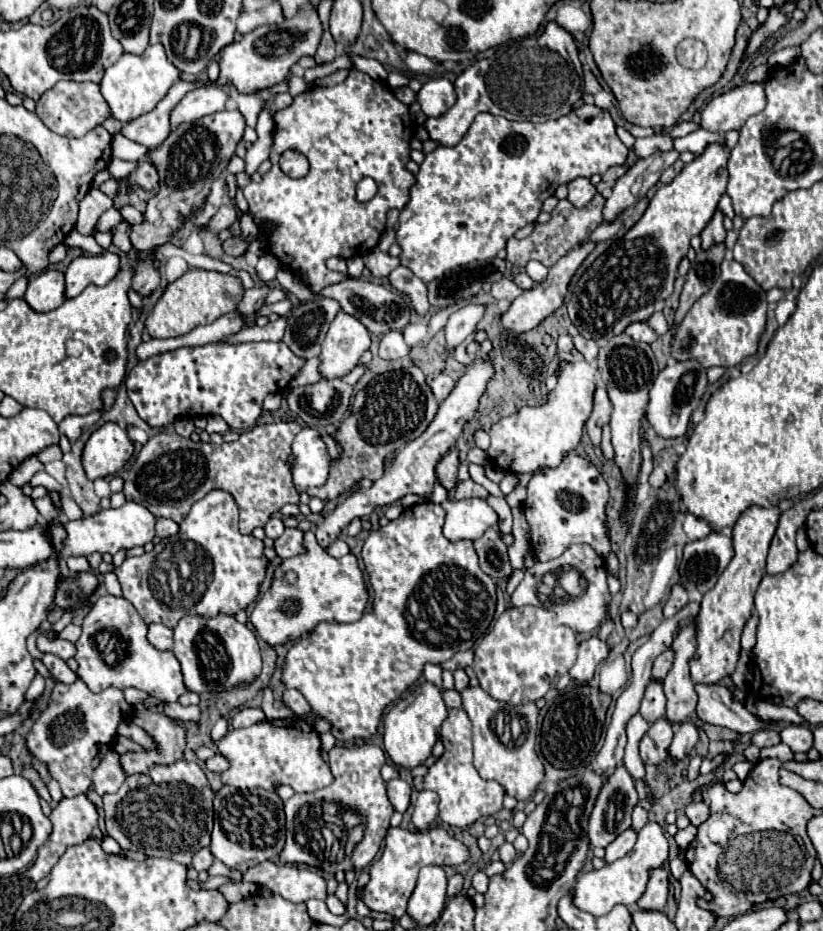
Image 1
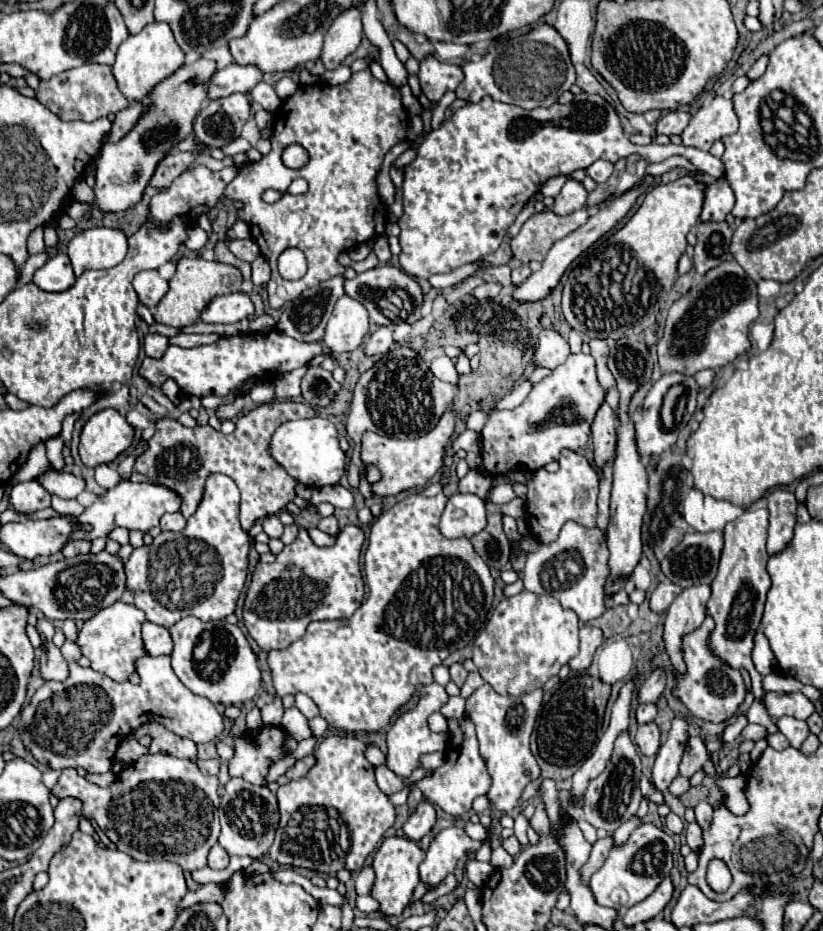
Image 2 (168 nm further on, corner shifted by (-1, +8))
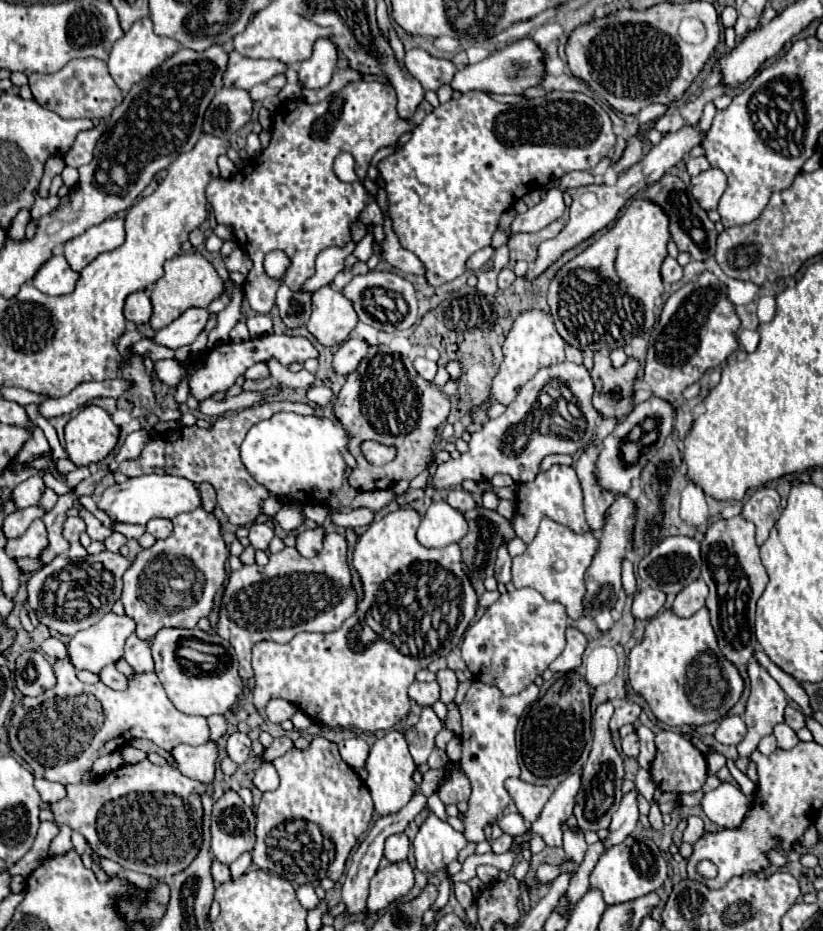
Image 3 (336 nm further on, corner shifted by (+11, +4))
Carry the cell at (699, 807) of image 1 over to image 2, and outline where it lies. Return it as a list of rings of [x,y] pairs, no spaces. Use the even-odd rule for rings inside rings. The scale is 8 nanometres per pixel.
[[[702,801],[702,803],[698,803],[698,805],[694,807],[694,811],[696,811],[696,821],[698,821],[698,825],[700,825],[702,829],[708,829],[710,823],[712,823],[712,813],[714,813],[714,809],[712,809],[706,801]]]

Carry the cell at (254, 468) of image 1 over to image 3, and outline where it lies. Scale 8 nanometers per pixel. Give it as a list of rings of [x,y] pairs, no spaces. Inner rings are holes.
[[[264,401],[258,407],[248,407],[234,415],[220,417],[218,421],[214,421],[212,429],[200,429],[198,425],[194,425],[194,427],[180,427],[170,433],[154,435],[154,437],[150,437],[150,441],[146,443],[146,447],[142,449],[138,459],[120,463],[120,471],[126,477],[140,477],[140,475],[148,475],[148,473],[176,475],[176,477],[184,477],[184,479],[192,481],[196,487],[202,481],[208,481],[210,485],[214,485],[214,489],[218,493],[218,505],[224,511],[224,515],[230,519],[230,523],[248,527],[262,513],[262,501],[270,497],[270,491],[264,485],[260,485],[258,481],[254,481],[252,475],[246,471],[244,463],[240,461],[240,443],[244,441],[244,437],[252,425],[260,423],[262,419],[270,419],[272,415],[282,413],[282,411],[294,411],[298,415],[314,413],[314,409],[304,403],[276,403],[276,401],[268,403],[268,401]]]

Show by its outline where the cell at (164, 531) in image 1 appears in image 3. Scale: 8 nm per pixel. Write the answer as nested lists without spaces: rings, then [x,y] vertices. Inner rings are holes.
[[[150,519],[146,531],[152,533],[156,539],[166,539],[172,535],[172,521],[170,519]]]

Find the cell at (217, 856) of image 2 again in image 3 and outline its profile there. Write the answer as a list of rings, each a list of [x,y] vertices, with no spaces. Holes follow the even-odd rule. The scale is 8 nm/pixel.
[[[212,859],[212,867],[210,867],[210,873],[212,873],[212,879],[214,879],[214,883],[216,883],[216,885],[230,881],[230,871],[228,871],[228,865],[220,863],[218,859]]]

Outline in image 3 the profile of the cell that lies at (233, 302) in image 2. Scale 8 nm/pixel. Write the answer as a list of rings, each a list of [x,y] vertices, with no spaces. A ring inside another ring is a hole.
[[[188,307],[176,321],[172,321],[168,327],[160,329],[152,341],[178,349],[184,345],[190,345],[196,341],[200,331],[206,327],[210,319],[210,311],[204,307]]]

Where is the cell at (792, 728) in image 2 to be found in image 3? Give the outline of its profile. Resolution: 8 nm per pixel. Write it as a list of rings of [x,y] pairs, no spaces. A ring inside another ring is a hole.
[[[780,723],[774,727],[774,737],[778,739],[780,749],[792,749],[798,743],[796,731],[792,731],[792,727],[788,727],[786,723]]]

